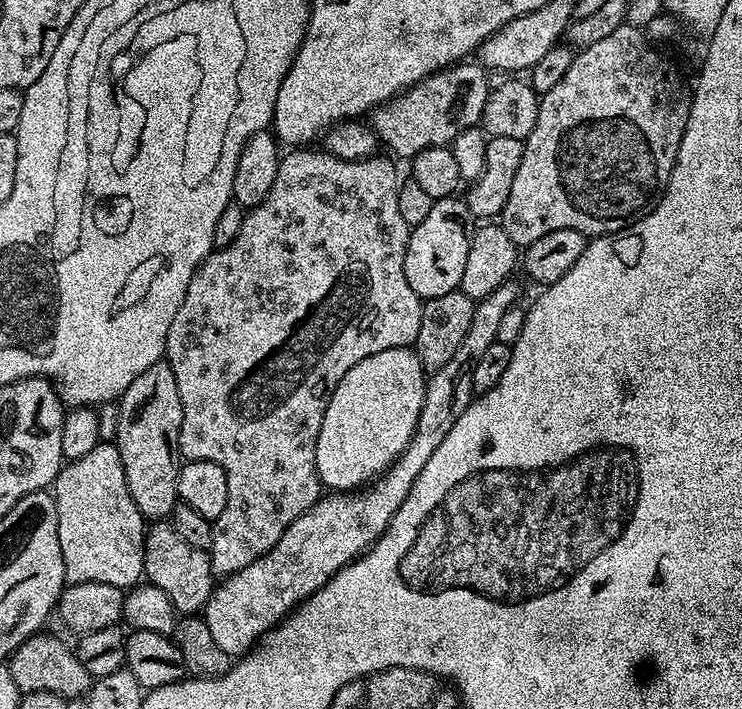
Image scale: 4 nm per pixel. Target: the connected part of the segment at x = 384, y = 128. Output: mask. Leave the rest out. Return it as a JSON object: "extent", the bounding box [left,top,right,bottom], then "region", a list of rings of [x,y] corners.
{"extent":[372,62,490,158],"region":[[[472,62],[442,68],[433,76],[420,80],[414,87],[407,88],[393,100],[372,109],[372,128],[376,131],[379,143],[383,147],[385,144],[393,157],[411,158],[427,148],[451,145],[452,140],[462,134],[462,130],[475,128],[480,124],[490,91],[489,73],[479,63],[468,63]]]}

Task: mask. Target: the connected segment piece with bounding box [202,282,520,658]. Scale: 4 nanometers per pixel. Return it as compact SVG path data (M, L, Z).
M509 282L498 286L494 294L476 301L474 310L474 319L470 321L470 330L466 330L466 338L462 338L462 346L454 350L454 358L442 366L442 370L431 373L427 377L424 386L424 401L422 410L418 414L418 422L410 442L400 451L390 467L381 472L375 480L367 485L366 490L337 491L335 494L321 495L320 499L312 504L301 514L294 522L288 524L288 528L278 538L278 542L269 552L263 552L258 559L250 562L242 570L225 575L224 580L215 585L210 594L207 604L202 609L202 615L206 626L210 626L210 634L214 637L214 642L229 658L239 658L249 651L263 637L265 632L271 632L297 604L301 604L308 597L313 596L324 583L328 581L340 568L345 568L347 564L352 563L358 556L363 556L376 539L388 529L388 523L392 520L392 515L402 506L406 494L414 486L418 474L422 474L422 469L426 467L426 462L430 462L434 450L442 446L446 434L462 418L462 414L468 409L468 405L474 399L472 390L472 371L482 358L486 346L497 343L496 331L502 322L502 318L517 303L520 296L520 288L515 282Z

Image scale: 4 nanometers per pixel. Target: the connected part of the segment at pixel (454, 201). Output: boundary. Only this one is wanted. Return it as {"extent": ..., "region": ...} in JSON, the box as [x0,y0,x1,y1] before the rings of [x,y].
{"extent":[404,196,473,301],"region":[[[447,196],[432,201],[426,222],[418,222],[418,226],[409,231],[404,263],[406,282],[410,282],[410,290],[414,290],[421,301],[442,298],[442,294],[450,294],[459,289],[472,241],[468,223],[473,223],[473,220],[472,211],[463,199]]]}

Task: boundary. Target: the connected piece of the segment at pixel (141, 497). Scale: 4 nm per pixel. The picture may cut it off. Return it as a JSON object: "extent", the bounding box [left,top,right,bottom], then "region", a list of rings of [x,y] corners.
{"extent":[114,362,184,522],"region":[[[157,362],[136,376],[134,382],[122,393],[117,407],[116,431],[114,443],[120,452],[126,482],[138,510],[149,521],[156,522],[168,518],[172,507],[178,504],[176,483],[182,467],[180,455],[180,430],[184,420],[181,395],[178,394],[177,380],[173,370],[166,362]]]}

